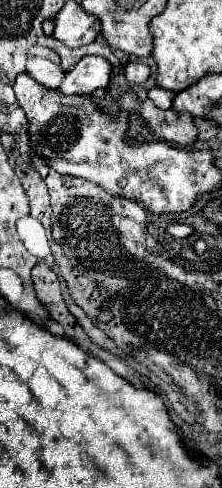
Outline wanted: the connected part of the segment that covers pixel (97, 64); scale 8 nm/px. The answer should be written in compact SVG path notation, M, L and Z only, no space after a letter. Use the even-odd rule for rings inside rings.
M84 56L70 72L66 72L60 84L62 94L92 94L98 88L106 88L110 82L112 64L104 56Z

